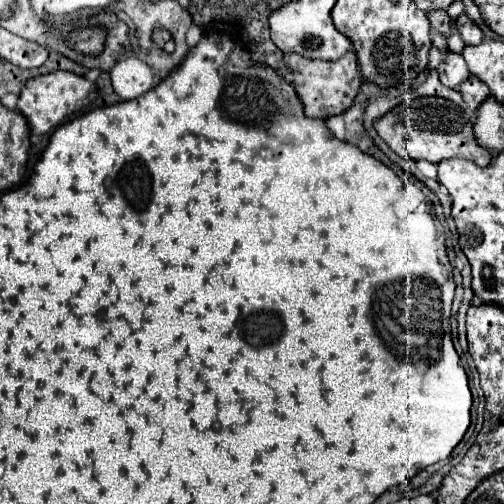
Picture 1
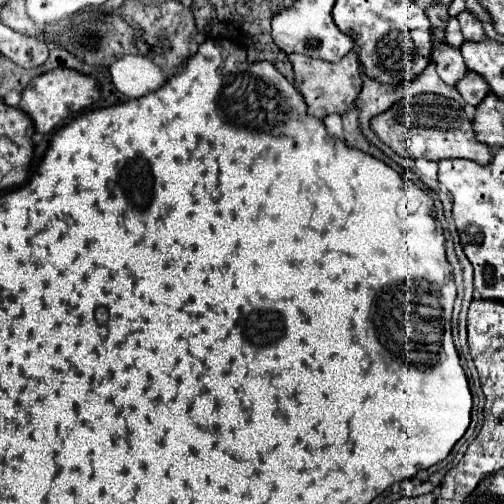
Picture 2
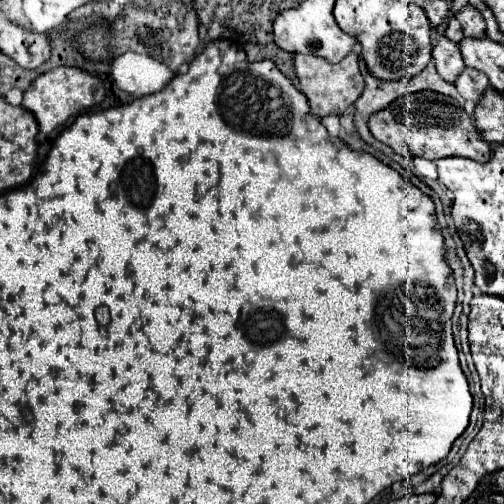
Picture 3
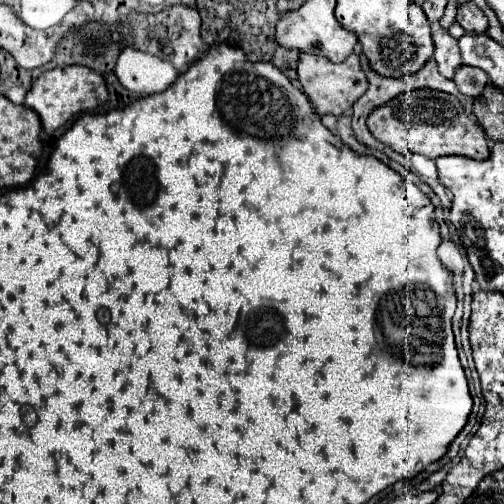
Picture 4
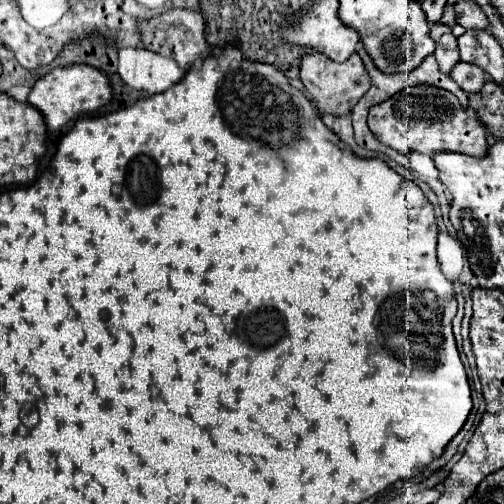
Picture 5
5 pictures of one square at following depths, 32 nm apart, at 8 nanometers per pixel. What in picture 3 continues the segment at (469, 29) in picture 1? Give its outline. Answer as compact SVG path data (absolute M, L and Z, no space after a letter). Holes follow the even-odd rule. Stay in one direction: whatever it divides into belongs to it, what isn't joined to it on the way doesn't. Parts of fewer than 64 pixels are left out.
M472 6L462 8L462 10L456 14L456 18L458 18L458 22L462 24L462 32L464 32L464 36L484 38L486 24L484 24L480 12L476 12L476 8L472 8Z

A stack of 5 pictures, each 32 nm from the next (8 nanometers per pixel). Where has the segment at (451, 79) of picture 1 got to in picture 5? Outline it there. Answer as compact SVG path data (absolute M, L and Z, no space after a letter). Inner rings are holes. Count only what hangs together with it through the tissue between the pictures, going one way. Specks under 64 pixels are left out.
M440 22L432 26L430 36L436 42L434 58L436 58L438 66L440 66L440 72L450 74L452 68L456 66L456 62L460 62L460 54L458 54L458 46L456 46L456 36L450 32L448 26L444 26Z

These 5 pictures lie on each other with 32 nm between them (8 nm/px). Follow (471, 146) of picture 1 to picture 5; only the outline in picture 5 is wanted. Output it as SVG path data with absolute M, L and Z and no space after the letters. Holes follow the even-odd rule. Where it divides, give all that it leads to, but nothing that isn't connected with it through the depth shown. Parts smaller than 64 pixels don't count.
M414 86L402 90L382 104L372 106L368 128L382 144L402 154L420 152L434 156L434 152L460 152L480 158L488 152L486 128L480 124L480 120L470 118L456 96L432 86Z

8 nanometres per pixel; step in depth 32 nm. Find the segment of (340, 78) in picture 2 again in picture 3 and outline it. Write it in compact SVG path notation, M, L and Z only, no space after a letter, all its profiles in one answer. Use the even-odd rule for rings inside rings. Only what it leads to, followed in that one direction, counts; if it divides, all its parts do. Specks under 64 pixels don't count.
M350 52L338 64L332 64L324 58L308 56L308 54L296 54L294 56L294 70L296 70L298 84L300 84L300 92L308 98L310 112L314 116L318 116L318 118L324 118L328 114L338 114L340 116L356 102L356 98L364 90L364 78L360 74L358 62L360 62L360 58L354 52Z

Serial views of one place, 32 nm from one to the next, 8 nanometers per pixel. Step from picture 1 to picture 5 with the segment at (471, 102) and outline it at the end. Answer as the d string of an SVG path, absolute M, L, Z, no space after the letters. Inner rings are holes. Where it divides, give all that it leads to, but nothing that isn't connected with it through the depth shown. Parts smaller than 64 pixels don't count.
M458 62L452 70L452 80L466 92L466 94L476 94L482 90L486 76L480 68L468 64L468 62Z

